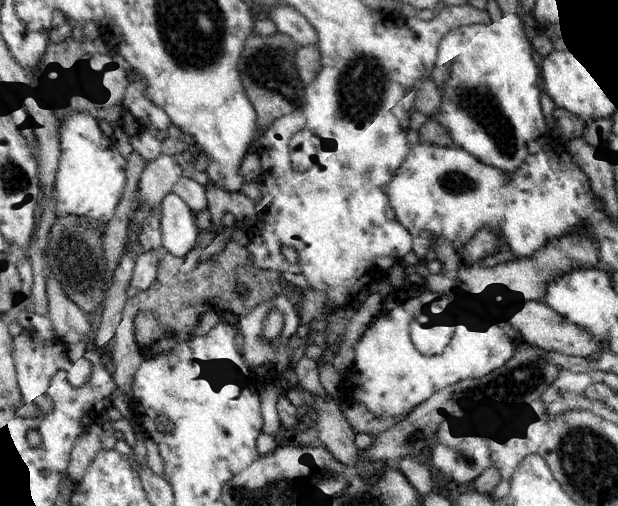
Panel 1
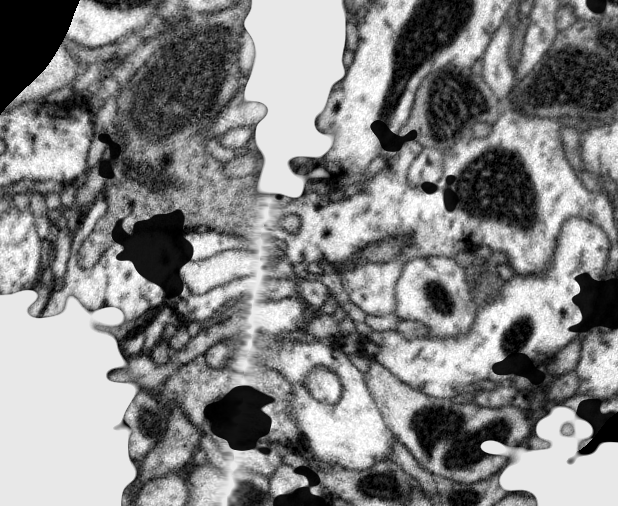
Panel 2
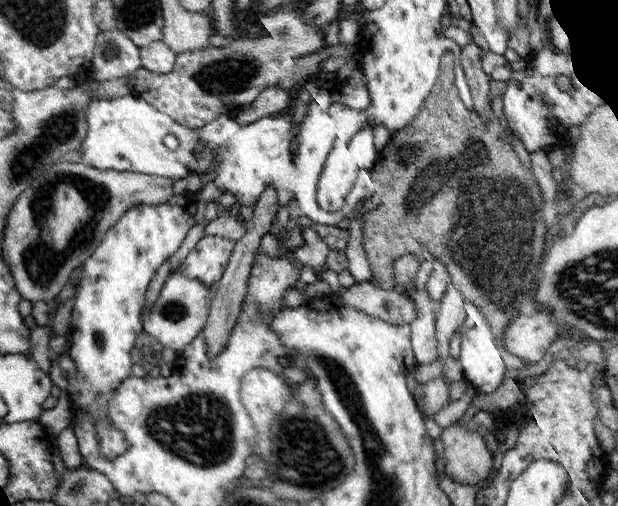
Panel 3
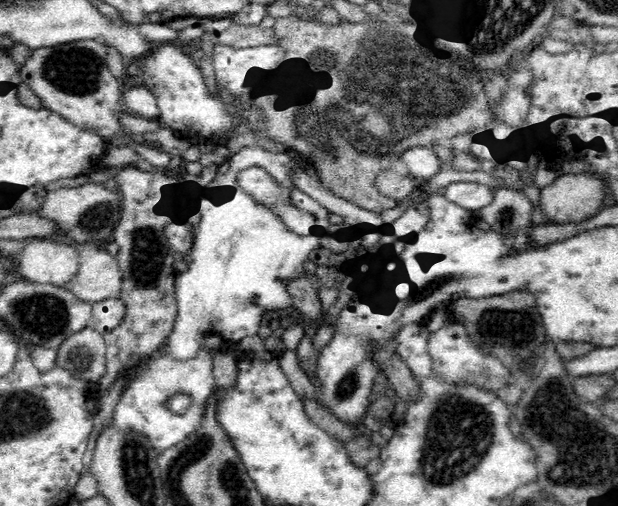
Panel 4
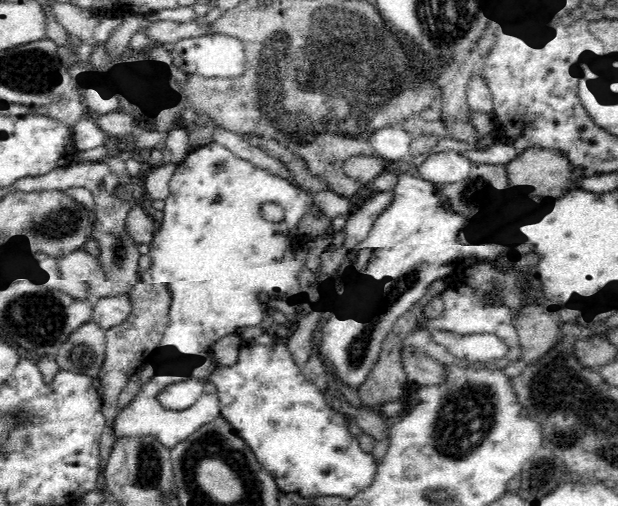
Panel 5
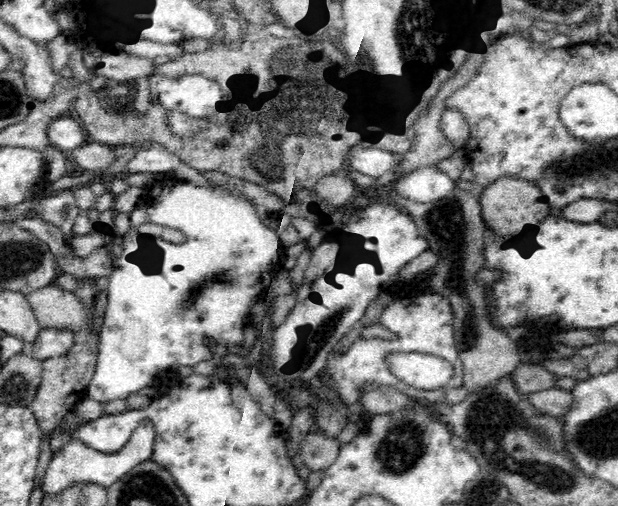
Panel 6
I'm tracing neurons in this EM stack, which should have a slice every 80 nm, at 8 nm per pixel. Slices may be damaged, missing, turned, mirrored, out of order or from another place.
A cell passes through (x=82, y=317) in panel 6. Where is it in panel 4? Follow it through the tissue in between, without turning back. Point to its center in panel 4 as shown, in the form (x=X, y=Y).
(x=99, y=278)

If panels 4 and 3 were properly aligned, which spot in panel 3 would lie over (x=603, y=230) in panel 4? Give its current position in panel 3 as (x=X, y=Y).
(x=442, y=500)

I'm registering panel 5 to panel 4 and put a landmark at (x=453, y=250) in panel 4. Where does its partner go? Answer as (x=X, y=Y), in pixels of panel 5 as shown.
(x=425, y=225)

